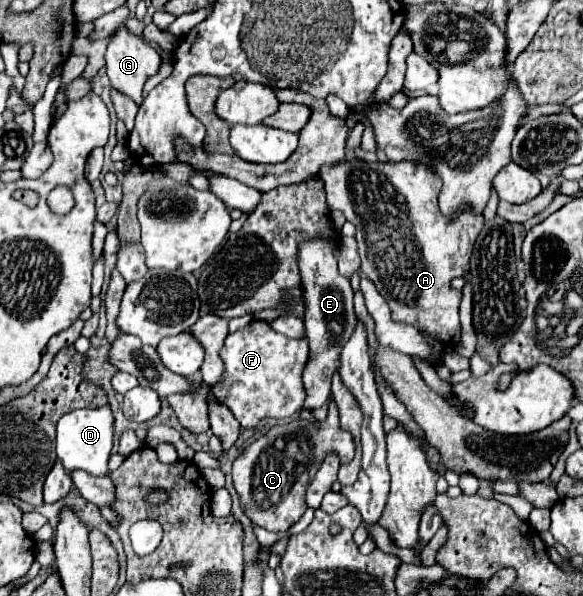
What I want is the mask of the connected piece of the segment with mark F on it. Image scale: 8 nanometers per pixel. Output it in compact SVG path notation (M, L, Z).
M254 320L246 328L230 334L220 350L226 364L224 382L212 390L226 404L242 428L254 428L262 418L288 418L302 408L306 388L302 388L302 370L308 360L308 342L292 340L272 330L268 322Z

